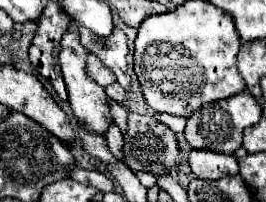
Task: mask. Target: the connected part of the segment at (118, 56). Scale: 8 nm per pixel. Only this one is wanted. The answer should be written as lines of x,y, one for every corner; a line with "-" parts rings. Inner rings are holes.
79,26
79,40
89,54
95,54
107,68
113,70
117,82
129,90
131,78
127,76
127,36
121,28
115,28
107,38
91,34
91,30

